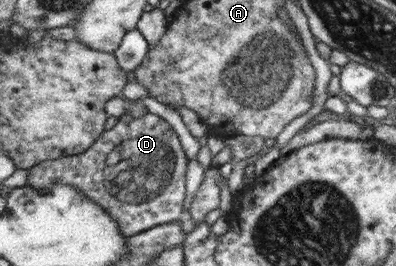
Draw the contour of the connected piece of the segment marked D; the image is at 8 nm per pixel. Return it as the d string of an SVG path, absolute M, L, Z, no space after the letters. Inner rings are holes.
M126 112L90 150L42 162L29 171L28 184L38 191L48 193L55 183L72 185L82 191L86 197L106 208L126 236L170 223L178 219L183 209L186 157L170 125L149 112L138 117L131 117Z

